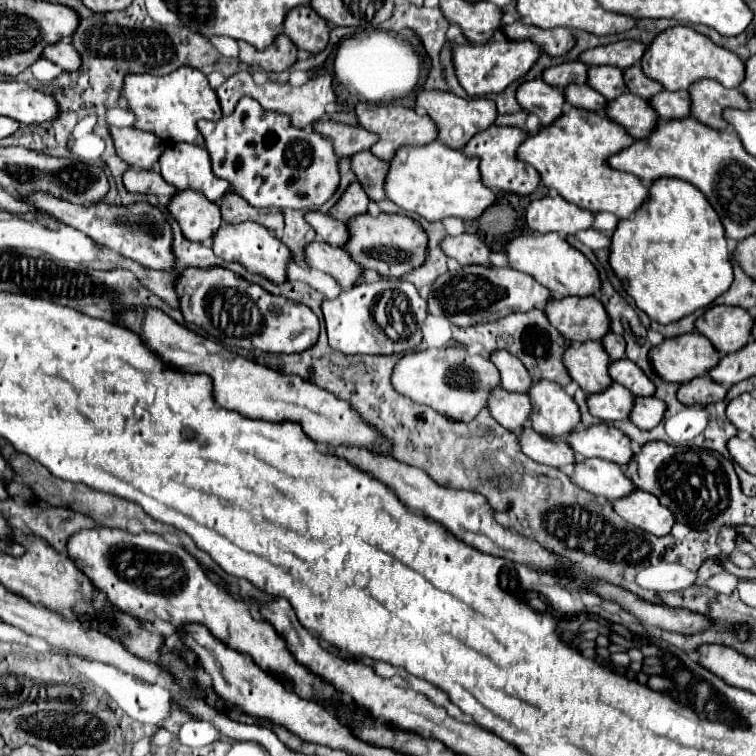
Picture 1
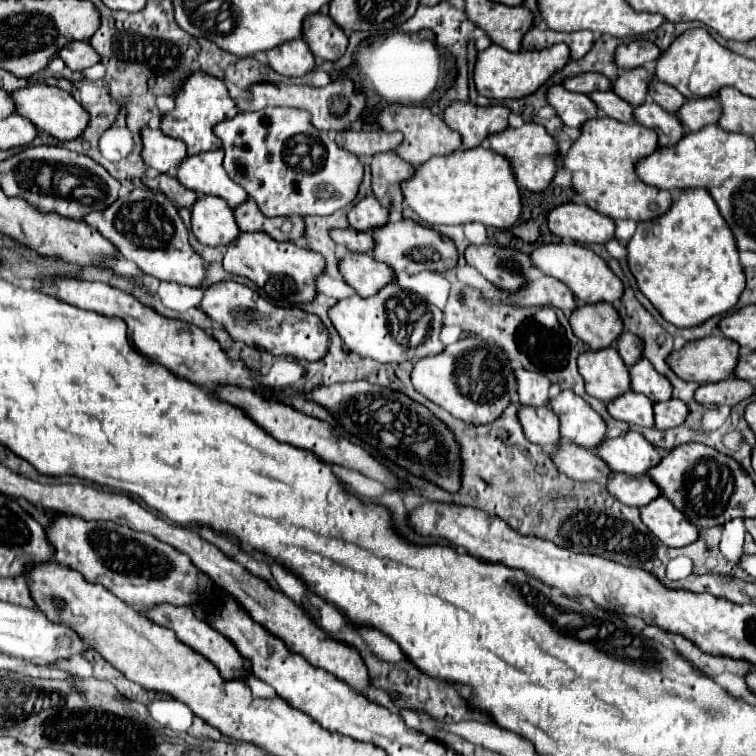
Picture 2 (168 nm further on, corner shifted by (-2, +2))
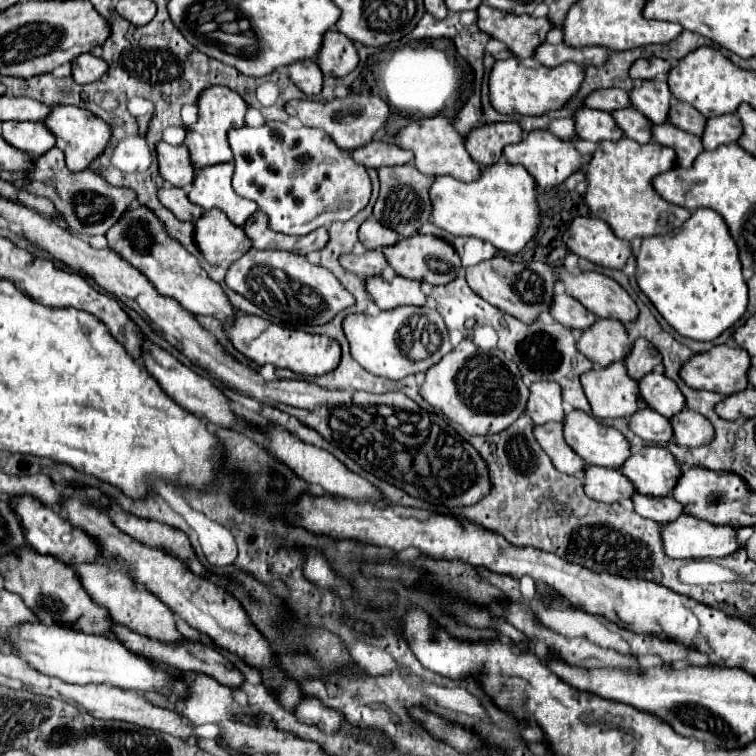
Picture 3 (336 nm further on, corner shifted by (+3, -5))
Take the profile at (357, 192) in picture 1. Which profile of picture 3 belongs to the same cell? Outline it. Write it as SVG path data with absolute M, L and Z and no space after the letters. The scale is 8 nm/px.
M367 220L367 222L359 228L359 242L361 242L367 250L377 250L377 248L393 246L393 244L397 244L397 240L399 240L399 236L397 236L393 230L377 224L375 220Z

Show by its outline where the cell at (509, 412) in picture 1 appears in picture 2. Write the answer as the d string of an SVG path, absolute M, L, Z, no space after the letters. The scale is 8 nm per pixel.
M520 405L518 421L522 425L524 435L540 445L540 447L556 447L560 433L558 433L558 417L548 407L530 407Z

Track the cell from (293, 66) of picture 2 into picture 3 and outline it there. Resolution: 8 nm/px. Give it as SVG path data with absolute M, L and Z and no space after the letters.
M301 60L297 64L291 64L289 78L307 96L315 96L323 88L323 72L319 70L315 60Z

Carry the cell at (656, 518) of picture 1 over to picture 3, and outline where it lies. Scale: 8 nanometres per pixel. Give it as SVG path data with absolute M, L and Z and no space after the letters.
M681 516L677 524L663 524L663 544L665 544L665 554L669 558L725 558L735 554L737 550L743 548L743 542L737 538L739 526L727 526L727 524L711 524L705 520L699 520L695 516Z

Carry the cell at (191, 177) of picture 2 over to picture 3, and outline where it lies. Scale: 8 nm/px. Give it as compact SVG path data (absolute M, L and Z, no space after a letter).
M233 162L217 164L213 168L203 168L197 176L193 186L189 188L189 200L203 210L219 208L223 210L229 220L237 226L243 226L251 214L255 214L257 204L239 196L233 186Z

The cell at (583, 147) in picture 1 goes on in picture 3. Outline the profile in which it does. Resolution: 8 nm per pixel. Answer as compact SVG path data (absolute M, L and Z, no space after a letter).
M623 138L621 142L601 142L587 166L589 188L585 200L589 210L603 218L621 240L669 234L671 230L679 228L691 216L691 212L663 200L653 188L653 178L675 168L675 164L675 150L655 142L645 146L629 138Z

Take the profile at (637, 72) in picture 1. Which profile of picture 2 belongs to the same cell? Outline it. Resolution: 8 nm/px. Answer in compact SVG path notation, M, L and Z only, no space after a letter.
M652 79L652 81L648 83L648 95L650 95L662 109L666 109L666 111L670 111L670 113L676 113L676 111L680 109L682 101L686 101L672 85L662 83L662 81L658 81L658 79Z

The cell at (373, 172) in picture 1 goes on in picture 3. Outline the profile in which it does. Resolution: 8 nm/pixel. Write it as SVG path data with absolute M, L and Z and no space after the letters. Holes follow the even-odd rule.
M405 164L397 168L379 168L377 172L381 180L381 190L373 208L373 218L385 228L395 230L401 238L409 238L417 234L421 224L431 220L433 206L429 200L429 188L433 184L433 176L421 174L413 164ZM403 188L405 188L405 200L403 200Z

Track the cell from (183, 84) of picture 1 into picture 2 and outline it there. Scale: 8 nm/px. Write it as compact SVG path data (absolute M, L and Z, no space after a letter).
M198 71L198 73L192 73L172 97L174 97L176 107L162 115L162 123L160 123L162 133L174 139L182 139L188 147L188 153L202 153L202 151L218 149L222 143L218 143L218 139L214 137L212 127L218 121L230 119L238 113L234 99L228 95L224 83L216 77L210 77Z

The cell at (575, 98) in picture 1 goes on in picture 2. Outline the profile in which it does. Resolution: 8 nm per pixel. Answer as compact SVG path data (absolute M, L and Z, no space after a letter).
M594 91L588 97L596 103L600 113L604 113L606 117L612 117L612 119L618 119L618 121L634 121L632 119L632 105L622 101L616 93L612 93L612 91Z

